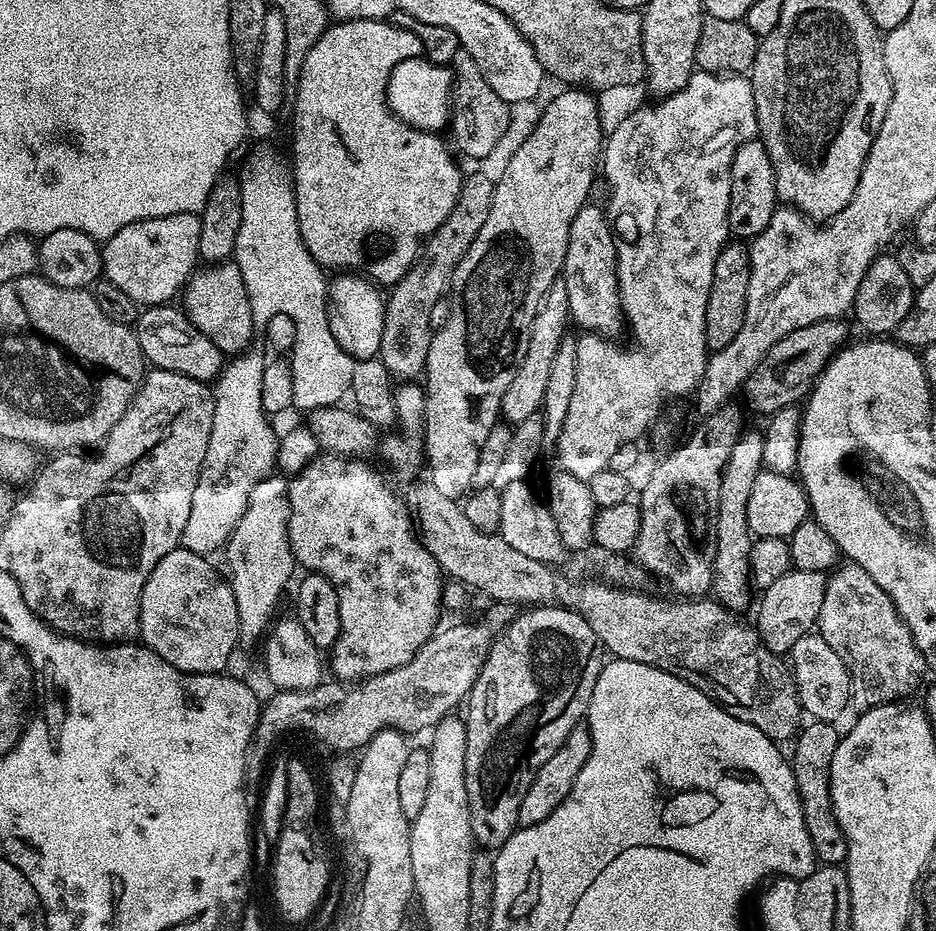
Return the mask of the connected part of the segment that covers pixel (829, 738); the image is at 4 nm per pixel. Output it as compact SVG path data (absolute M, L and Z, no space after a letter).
M815 720L805 723L794 737L791 745L790 763L794 782L800 799L800 809L812 849L816 851L817 861L821 865L843 865L846 858L846 838L841 834L838 822L834 818L832 799L830 798L830 762L834 762L834 750L838 750L841 733L836 732L837 725L827 720Z

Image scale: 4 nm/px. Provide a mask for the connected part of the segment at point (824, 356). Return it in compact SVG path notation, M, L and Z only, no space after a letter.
M840 318L814 322L774 342L774 346L766 350L762 362L758 362L758 366L754 366L754 370L746 378L742 389L745 404L743 407L749 413L761 412L761 417L767 418L779 408L787 408L803 401L824 365L844 347L849 339L848 328L843 324L844 322Z

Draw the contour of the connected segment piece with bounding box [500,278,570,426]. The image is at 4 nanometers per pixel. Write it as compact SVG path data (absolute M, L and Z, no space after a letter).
M557 278L534 314L528 349L514 378L510 378L510 386L506 386L506 394L502 394L500 414L509 425L521 424L526 418L535 416L541 411L546 394L546 381L550 379L550 365L554 362L554 354L558 354L558 346L570 328L569 310L570 302L566 298L566 286L563 279Z

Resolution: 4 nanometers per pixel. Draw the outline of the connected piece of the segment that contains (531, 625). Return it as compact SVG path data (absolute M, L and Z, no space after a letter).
M559 606L529 607L524 610L521 616L519 613L513 618L504 628L504 631L493 640L486 662L481 666L478 678L466 697L468 716L466 715L464 720L466 726L466 774L464 777L466 778L466 794L470 806L470 826L472 827L472 839L481 849L499 850L516 831L520 822L518 806L522 806L522 798L526 798L526 790L530 790L530 782L534 782L534 778L538 774L538 770L542 770L546 758L550 758L550 754L554 754L554 750L558 750L558 746L562 746L562 742L566 742L570 730L574 730L574 726L585 719L590 694L594 690L594 682L605 663L606 653L598 634L594 634L594 630L590 630L590 622L586 622L586 618L582 618L570 608L561 608Z

